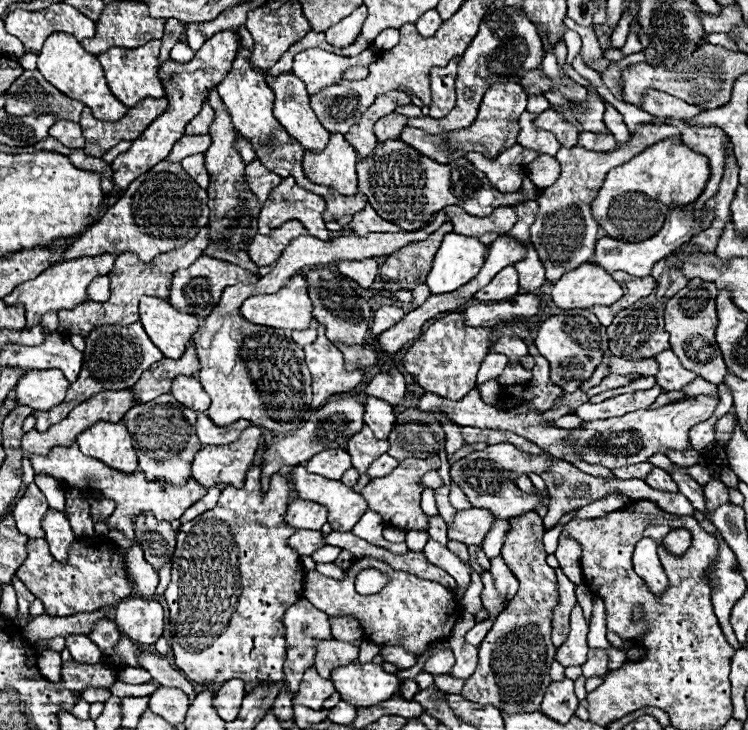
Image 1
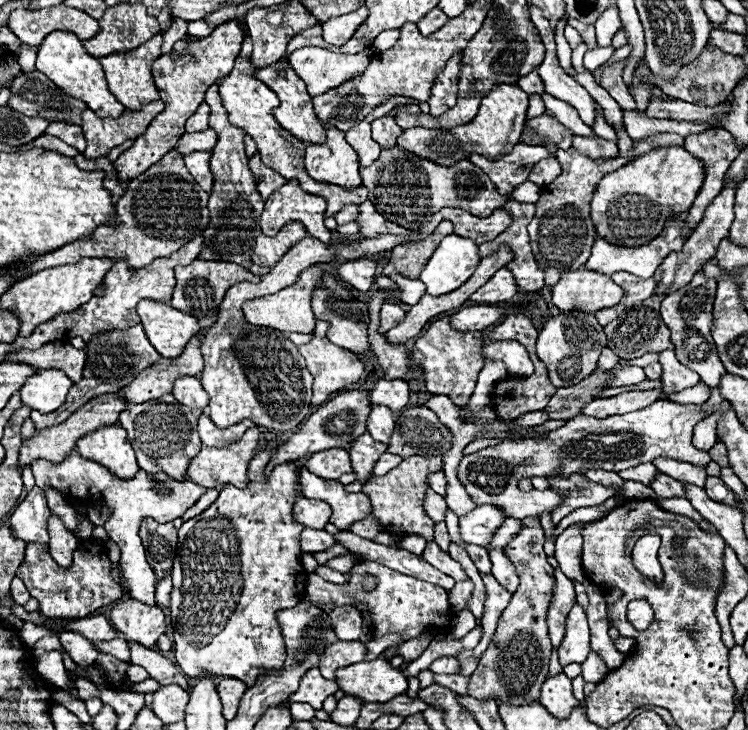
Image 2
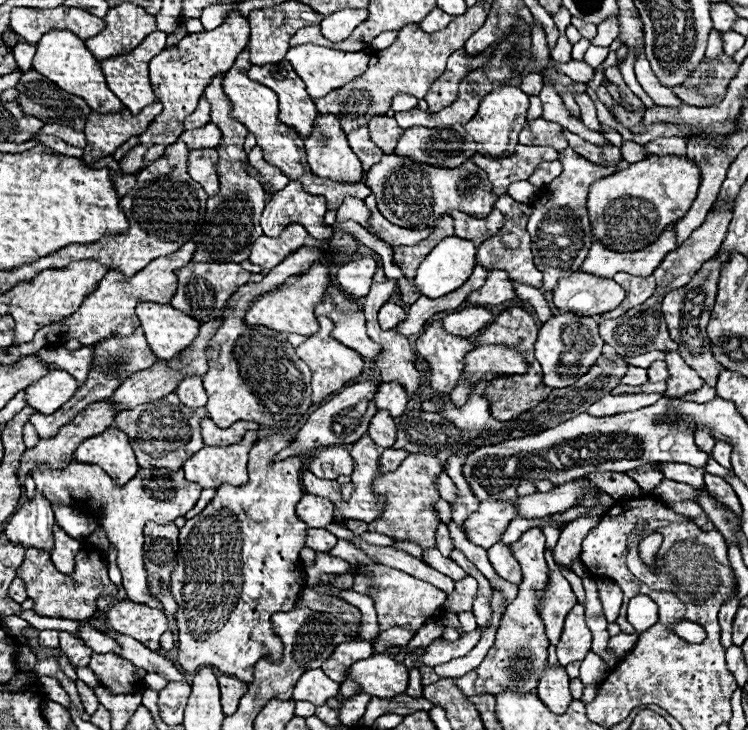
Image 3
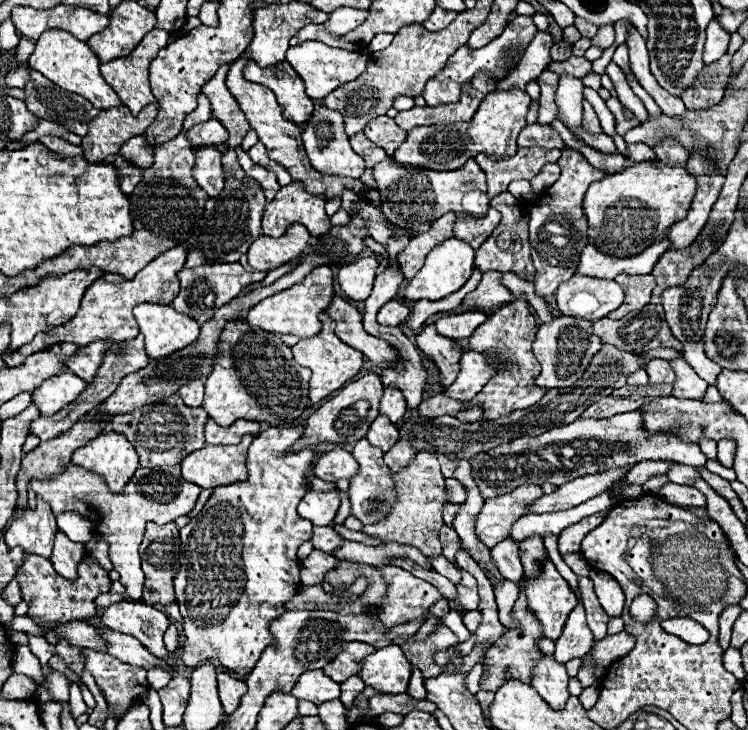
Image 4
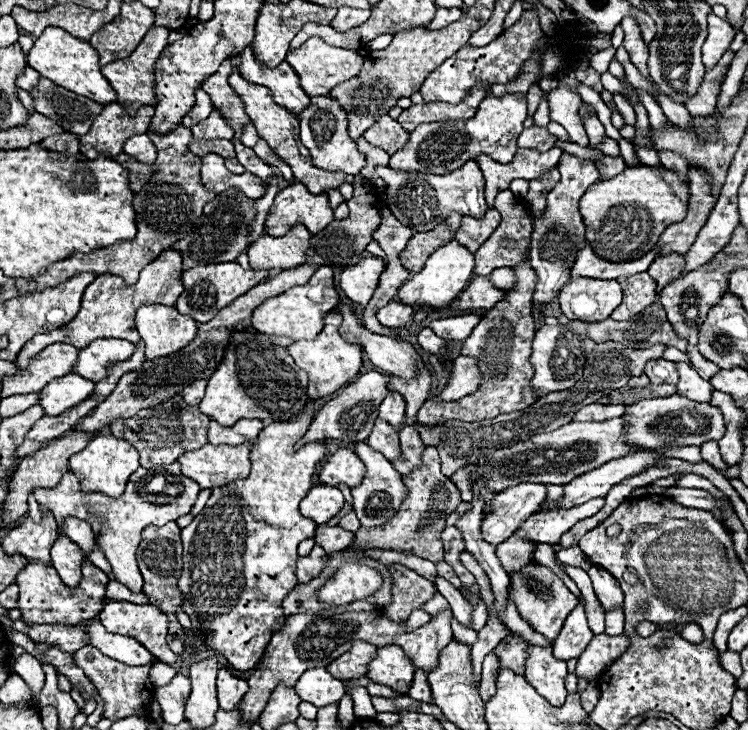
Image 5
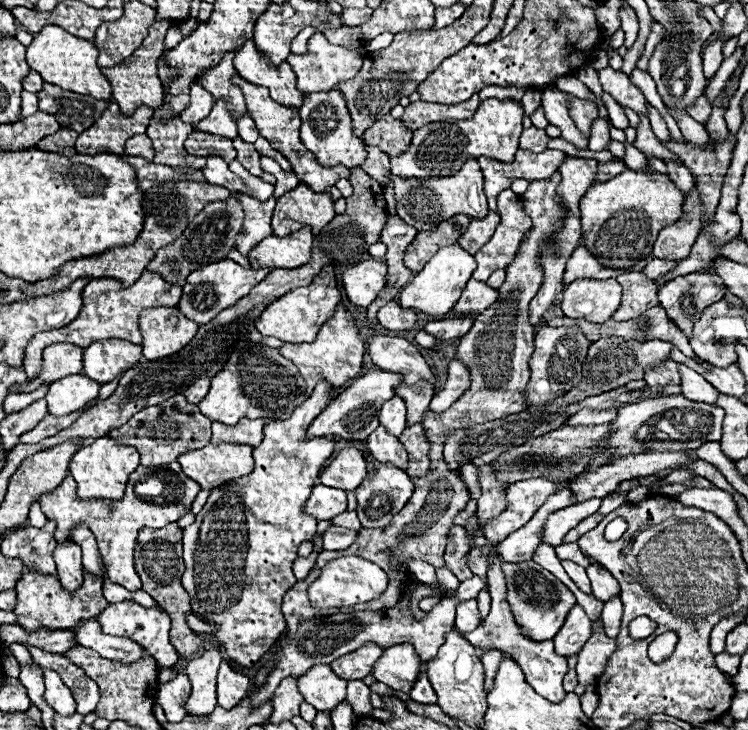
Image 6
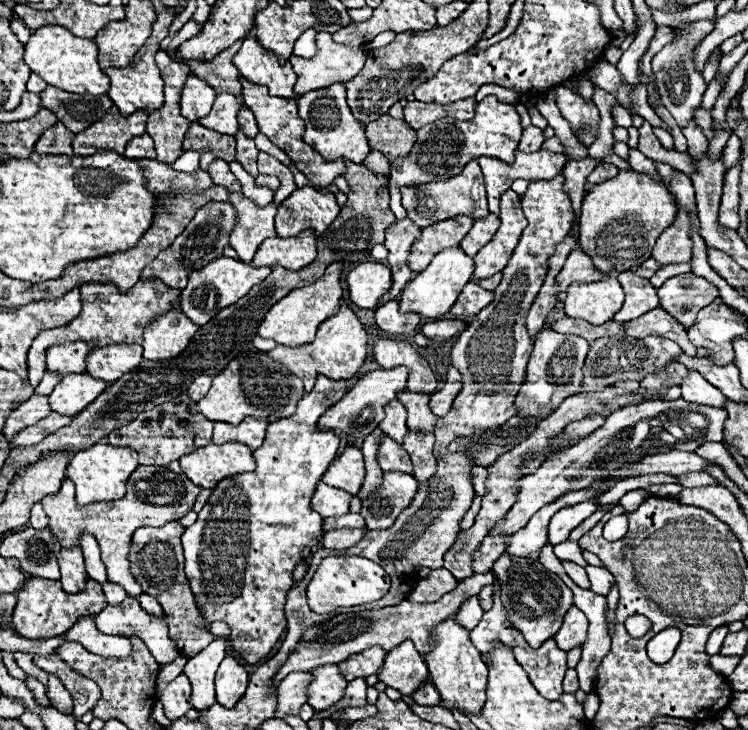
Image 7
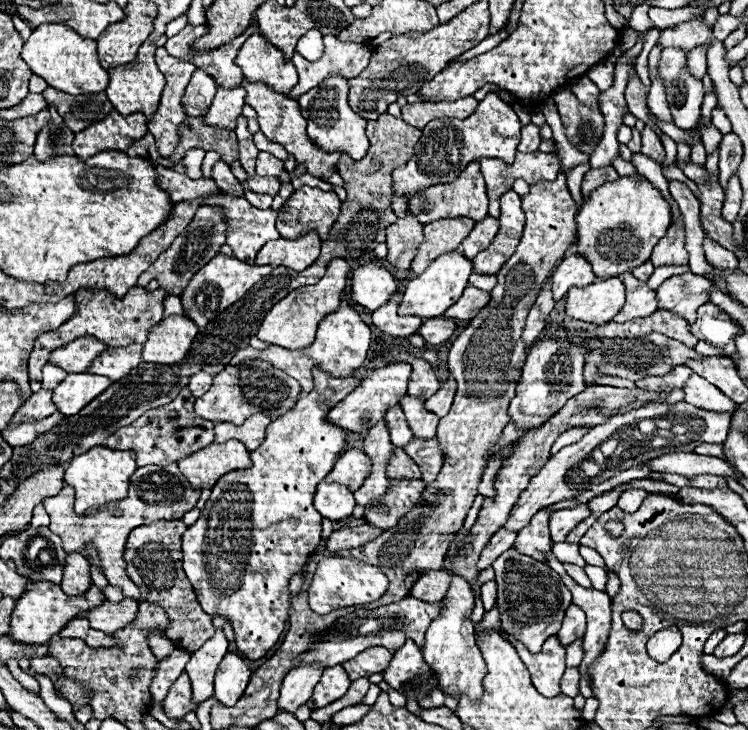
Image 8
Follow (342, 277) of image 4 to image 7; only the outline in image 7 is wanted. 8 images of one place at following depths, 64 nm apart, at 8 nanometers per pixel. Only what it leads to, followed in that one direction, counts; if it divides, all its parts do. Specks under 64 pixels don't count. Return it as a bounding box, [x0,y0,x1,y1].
[346,262,390,310]

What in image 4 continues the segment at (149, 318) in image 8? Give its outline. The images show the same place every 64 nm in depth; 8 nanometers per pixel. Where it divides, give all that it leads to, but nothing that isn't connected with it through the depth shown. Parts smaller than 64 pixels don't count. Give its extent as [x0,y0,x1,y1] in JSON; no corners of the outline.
[4,246,186,366]

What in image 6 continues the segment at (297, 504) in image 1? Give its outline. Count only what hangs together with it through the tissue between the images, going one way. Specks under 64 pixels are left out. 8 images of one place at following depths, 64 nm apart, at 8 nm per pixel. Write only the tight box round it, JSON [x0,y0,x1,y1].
[306,484,346,520]

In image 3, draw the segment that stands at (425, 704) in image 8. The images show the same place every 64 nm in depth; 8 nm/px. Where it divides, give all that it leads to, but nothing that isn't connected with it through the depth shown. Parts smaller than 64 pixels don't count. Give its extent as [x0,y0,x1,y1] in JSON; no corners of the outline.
[406,668,422,698]

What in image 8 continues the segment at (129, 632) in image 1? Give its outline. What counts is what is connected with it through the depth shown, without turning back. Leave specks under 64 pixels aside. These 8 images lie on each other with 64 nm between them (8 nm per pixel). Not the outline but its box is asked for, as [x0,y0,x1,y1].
[86,598,176,658]

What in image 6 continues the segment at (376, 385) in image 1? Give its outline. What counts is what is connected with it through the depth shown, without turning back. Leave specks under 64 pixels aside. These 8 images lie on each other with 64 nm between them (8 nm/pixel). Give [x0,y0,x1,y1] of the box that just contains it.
[380,396,406,436]

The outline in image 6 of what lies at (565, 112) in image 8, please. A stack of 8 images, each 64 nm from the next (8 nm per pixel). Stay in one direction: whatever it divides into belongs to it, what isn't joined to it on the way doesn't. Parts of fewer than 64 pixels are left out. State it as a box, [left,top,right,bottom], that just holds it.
[570,98,598,138]

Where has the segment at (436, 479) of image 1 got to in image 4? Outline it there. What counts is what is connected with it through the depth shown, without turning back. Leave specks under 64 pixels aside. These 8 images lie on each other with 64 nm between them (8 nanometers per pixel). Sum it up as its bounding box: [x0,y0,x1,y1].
[446,478,466,504]

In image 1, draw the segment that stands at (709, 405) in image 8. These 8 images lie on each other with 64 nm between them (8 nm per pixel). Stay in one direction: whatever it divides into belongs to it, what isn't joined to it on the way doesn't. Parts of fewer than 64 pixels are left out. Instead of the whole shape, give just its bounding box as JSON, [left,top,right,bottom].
[656,350,696,392]

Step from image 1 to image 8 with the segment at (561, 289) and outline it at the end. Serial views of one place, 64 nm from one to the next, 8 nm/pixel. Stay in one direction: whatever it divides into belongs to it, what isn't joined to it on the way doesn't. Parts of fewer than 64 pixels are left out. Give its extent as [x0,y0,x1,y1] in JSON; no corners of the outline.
[566,278,624,324]

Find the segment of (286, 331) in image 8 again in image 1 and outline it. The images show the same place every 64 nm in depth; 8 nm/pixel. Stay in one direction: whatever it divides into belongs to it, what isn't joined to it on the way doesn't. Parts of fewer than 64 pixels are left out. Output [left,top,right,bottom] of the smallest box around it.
[242,274,312,330]

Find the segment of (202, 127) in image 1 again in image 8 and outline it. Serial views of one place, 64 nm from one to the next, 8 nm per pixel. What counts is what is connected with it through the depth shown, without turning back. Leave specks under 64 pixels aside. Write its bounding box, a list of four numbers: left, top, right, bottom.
[184,70,216,116]

